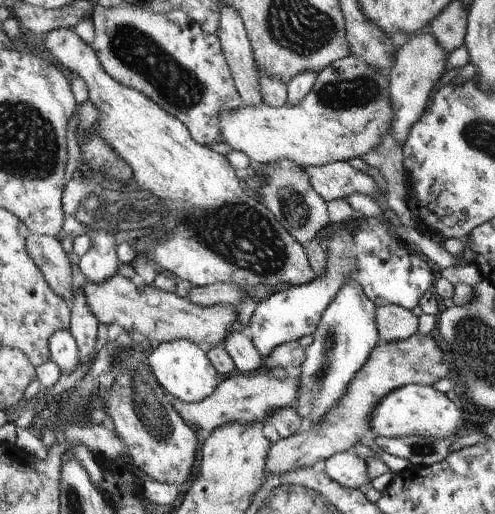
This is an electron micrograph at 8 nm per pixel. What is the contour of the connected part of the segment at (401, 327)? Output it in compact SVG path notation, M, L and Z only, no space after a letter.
M402 306L377 307L376 315L380 338L387 343L408 339L418 332L418 317Z

